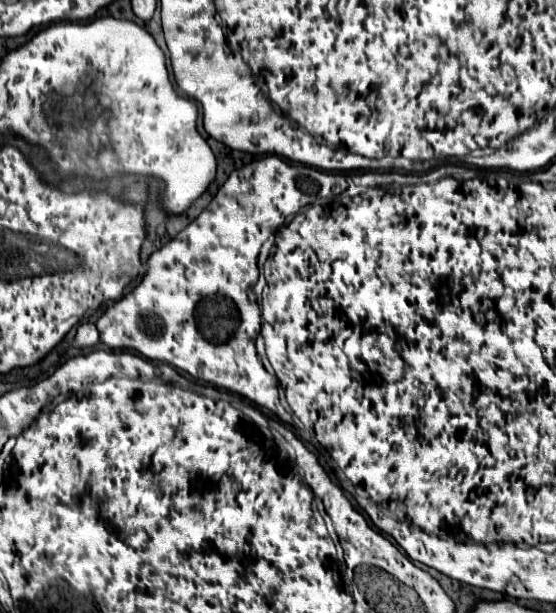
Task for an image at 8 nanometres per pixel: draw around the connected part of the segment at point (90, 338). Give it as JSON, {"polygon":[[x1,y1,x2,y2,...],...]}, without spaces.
{"polygon":[[81,323,79,329,77,329,77,335,75,335,75,341,79,347,93,347,99,343,99,333,97,333,97,327,95,323]]}

